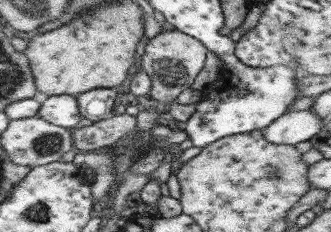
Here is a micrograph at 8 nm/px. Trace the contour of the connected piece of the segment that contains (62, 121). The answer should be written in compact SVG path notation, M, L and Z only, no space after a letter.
M66 94L42 98L38 117L68 130L81 128L82 119L85 119L80 112L78 98Z

